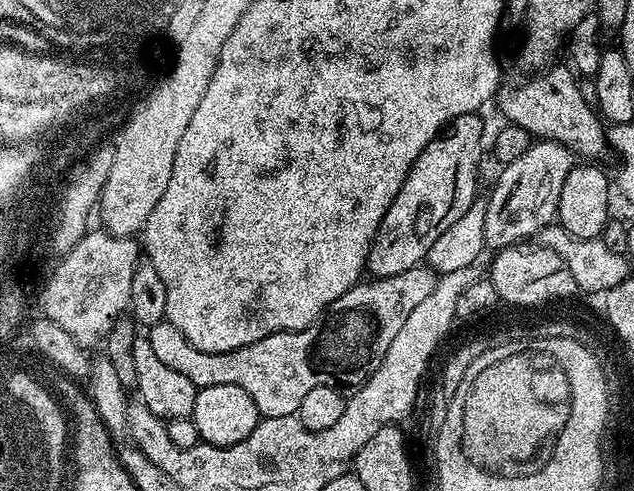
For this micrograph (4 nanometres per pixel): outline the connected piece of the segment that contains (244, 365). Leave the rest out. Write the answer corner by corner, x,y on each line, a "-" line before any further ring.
419,264
394,277
379,277
369,279
369,282
366,280
335,299
335,303
331,303
305,329
286,329
284,333
272,333
267,335
267,339
259,339
259,343
247,343
247,347
239,347
235,351
199,351
199,347
189,342
183,331
179,331
179,327
175,327
168,319
148,326
147,336
155,356
167,367
179,371
179,375
191,379
191,383
195,383
198,389
224,385
243,387
243,391
251,395
262,418
291,417
314,387
356,387
366,381
373,374
373,369
383,363
383,355
387,355
387,347
391,347
391,342
403,327
407,315
411,315
411,311
415,311
415,307
419,307
419,303
423,303
423,299
427,299
431,291
435,291
437,278
438,274
432,269

